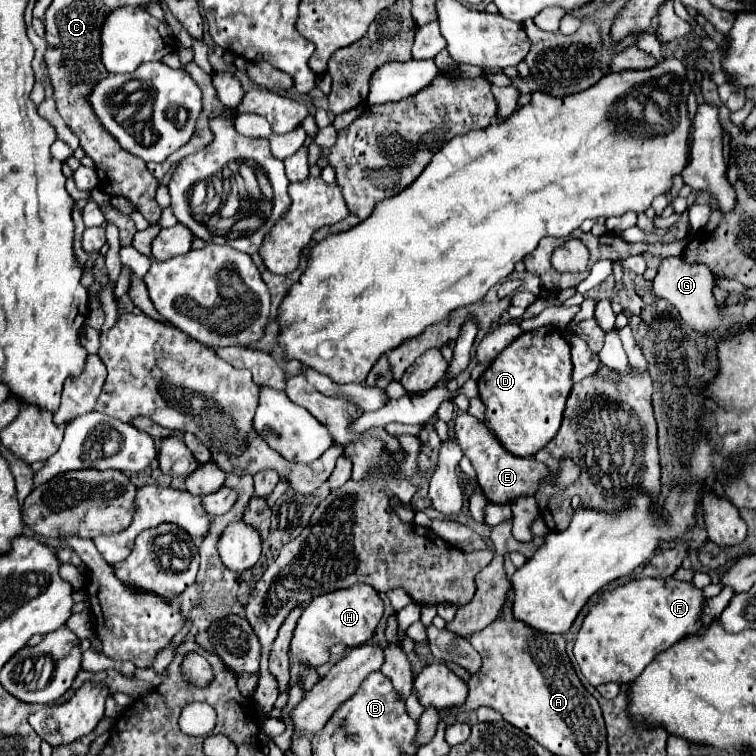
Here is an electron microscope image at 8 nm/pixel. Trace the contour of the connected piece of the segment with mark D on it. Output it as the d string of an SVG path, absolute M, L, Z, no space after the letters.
M552 325L522 333L490 363L478 387L486 405L486 425L502 447L518 457L534 457L562 423L564 403L572 389L570 345Z

